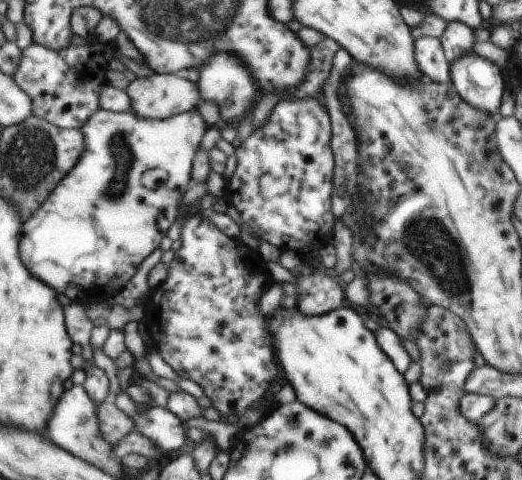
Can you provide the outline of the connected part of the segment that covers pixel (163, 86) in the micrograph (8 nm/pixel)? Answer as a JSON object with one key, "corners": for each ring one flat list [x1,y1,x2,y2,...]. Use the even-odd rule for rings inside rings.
{"corners":[[156,73,151,77,137,77,126,90,133,99,134,111,142,118,164,120,199,109,200,84,193,83,185,75]]}

